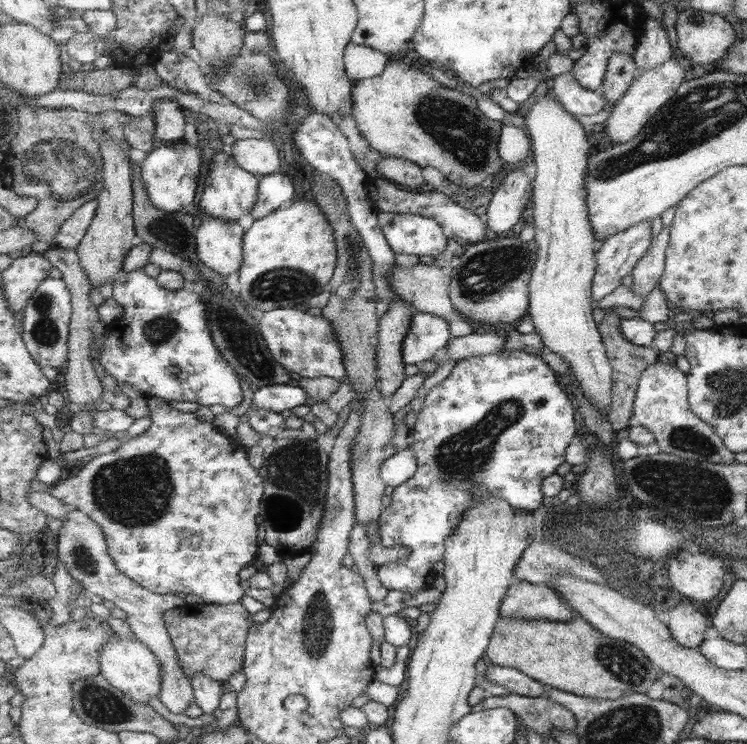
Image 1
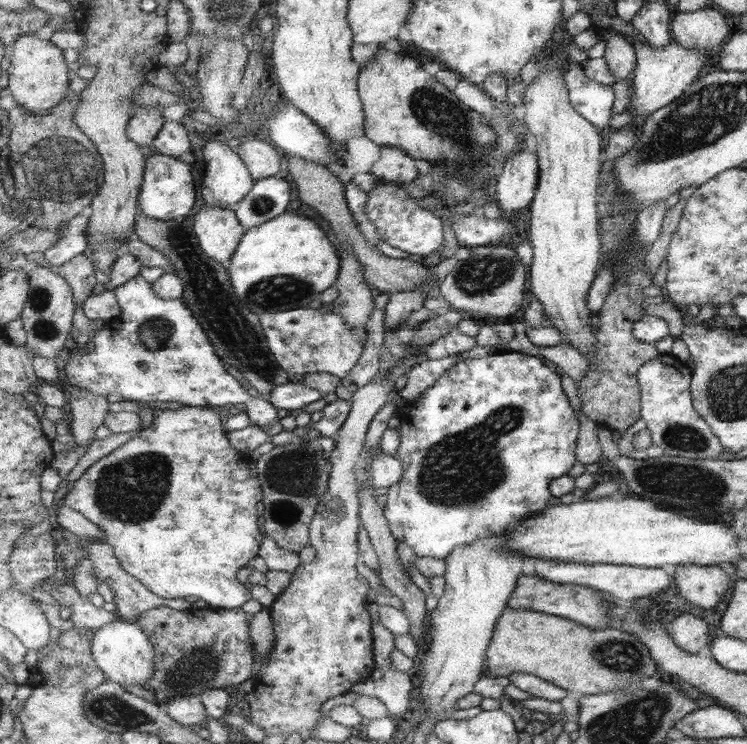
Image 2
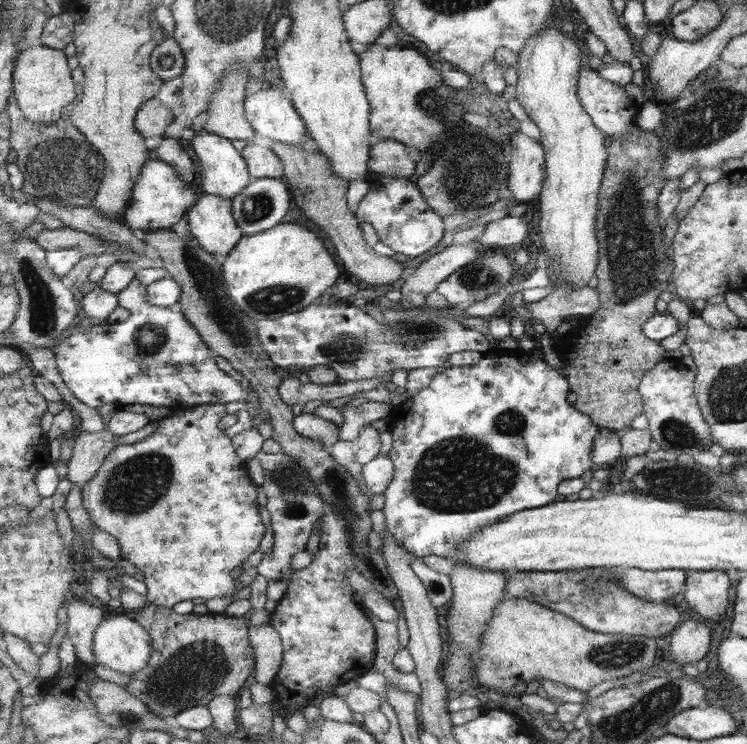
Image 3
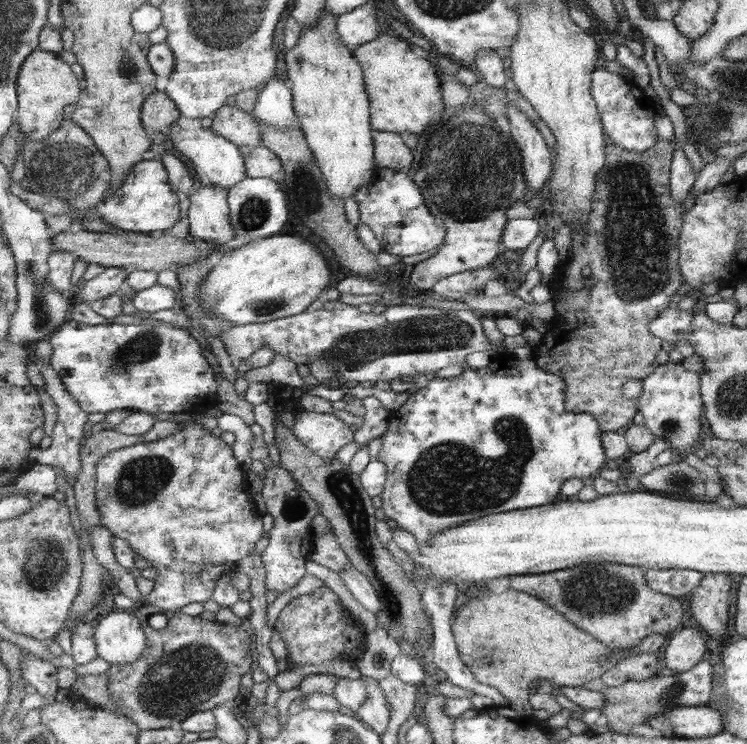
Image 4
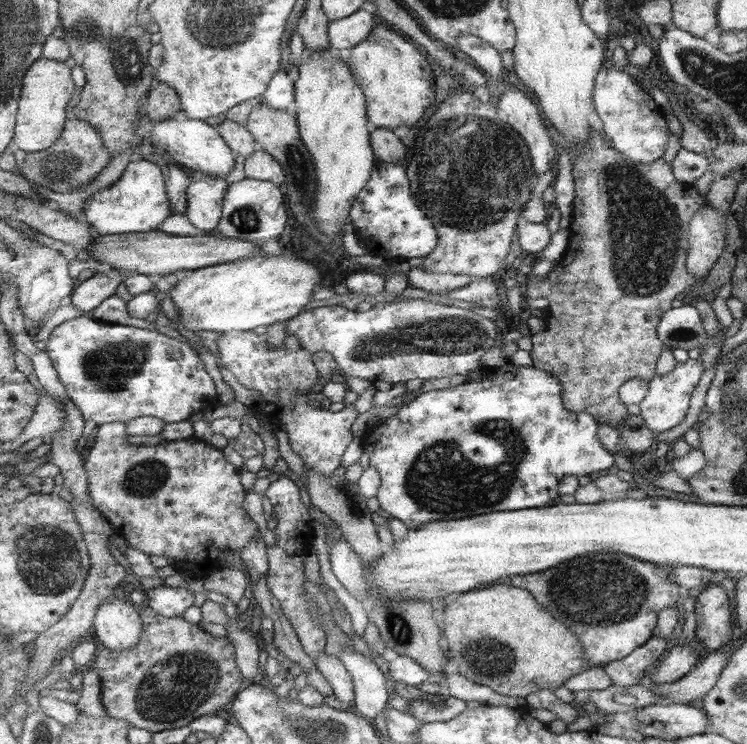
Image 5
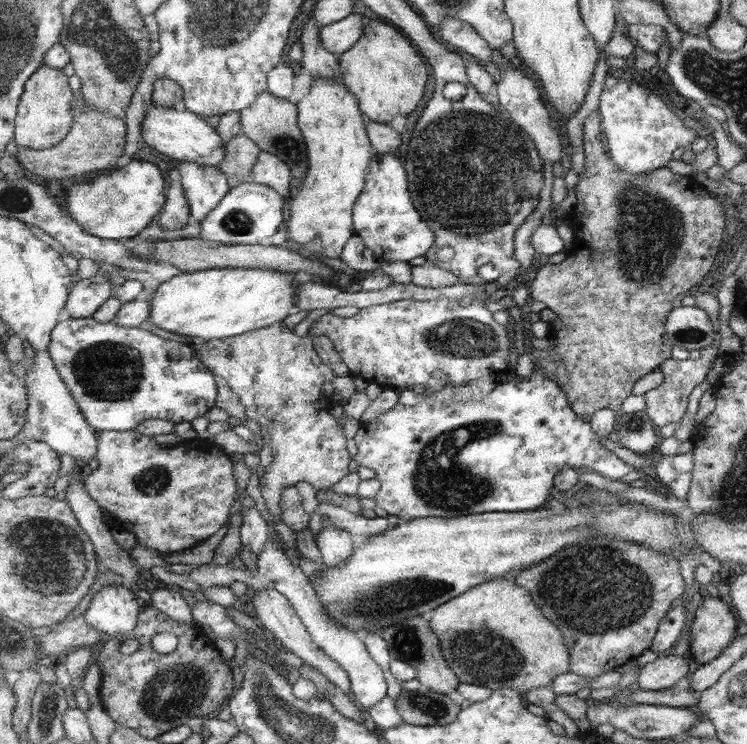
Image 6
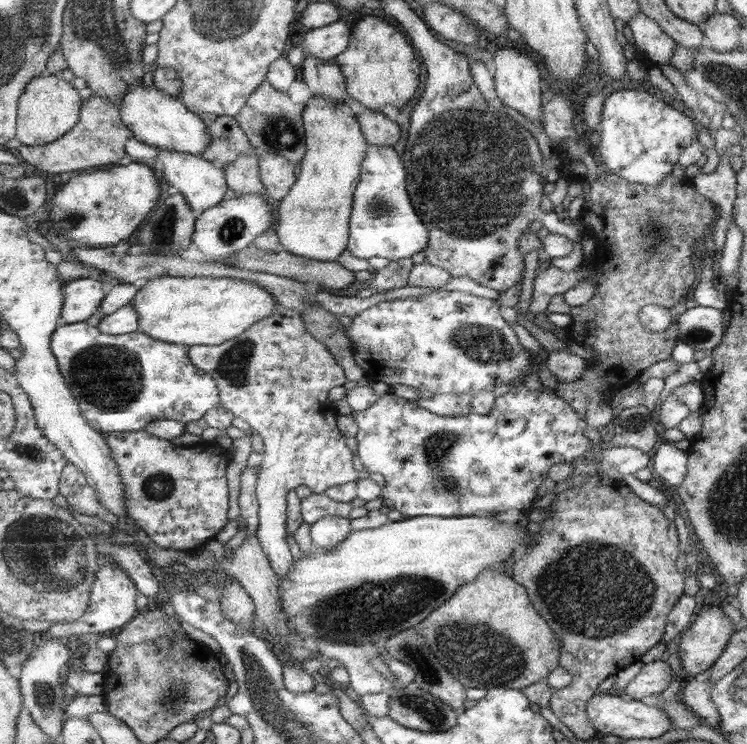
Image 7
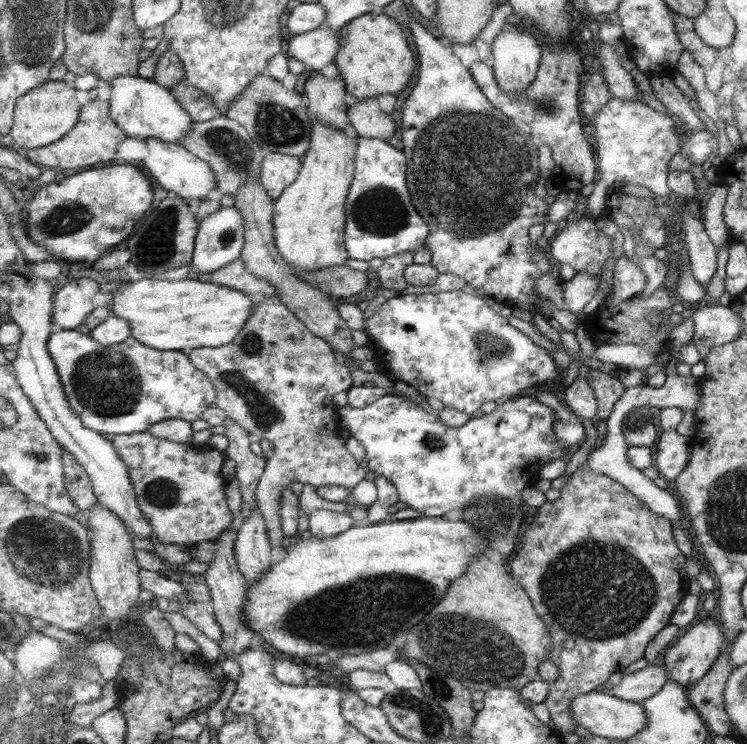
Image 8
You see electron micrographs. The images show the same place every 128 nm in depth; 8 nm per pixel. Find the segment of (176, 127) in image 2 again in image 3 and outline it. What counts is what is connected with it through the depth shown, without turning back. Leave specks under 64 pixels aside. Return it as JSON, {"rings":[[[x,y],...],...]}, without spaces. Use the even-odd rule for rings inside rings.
{"rings":[[[169,135],[161,138],[161,143],[153,153],[155,157],[175,166],[175,170],[179,172],[179,176],[183,176],[185,182],[195,180],[195,162],[183,148],[183,141],[180,138],[172,138]]]}

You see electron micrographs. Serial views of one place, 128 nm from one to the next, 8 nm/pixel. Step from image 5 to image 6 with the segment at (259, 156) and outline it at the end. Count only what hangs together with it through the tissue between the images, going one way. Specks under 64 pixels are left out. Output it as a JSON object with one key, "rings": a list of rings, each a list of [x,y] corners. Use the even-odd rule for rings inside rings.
{"rings":[[[261,152],[255,166],[253,166],[253,178],[259,184],[275,188],[286,201],[291,198],[293,171],[291,171],[289,163],[277,155]]]}

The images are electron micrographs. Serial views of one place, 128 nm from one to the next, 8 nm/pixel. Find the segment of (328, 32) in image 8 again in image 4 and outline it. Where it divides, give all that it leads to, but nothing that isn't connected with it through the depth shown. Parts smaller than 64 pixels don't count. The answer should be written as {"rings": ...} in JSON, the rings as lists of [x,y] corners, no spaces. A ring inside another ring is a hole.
{"rings":[[[375,3],[363,4],[337,17],[337,30],[349,50],[374,41],[382,34],[379,30],[379,10]]]}

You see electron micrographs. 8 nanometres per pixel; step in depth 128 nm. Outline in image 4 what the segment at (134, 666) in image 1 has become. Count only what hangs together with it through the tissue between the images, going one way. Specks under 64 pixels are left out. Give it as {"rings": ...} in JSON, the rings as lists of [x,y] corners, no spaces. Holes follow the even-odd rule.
{"rings":[[[114,609],[95,624],[98,656],[111,665],[135,663],[147,648],[146,630],[131,610]]]}

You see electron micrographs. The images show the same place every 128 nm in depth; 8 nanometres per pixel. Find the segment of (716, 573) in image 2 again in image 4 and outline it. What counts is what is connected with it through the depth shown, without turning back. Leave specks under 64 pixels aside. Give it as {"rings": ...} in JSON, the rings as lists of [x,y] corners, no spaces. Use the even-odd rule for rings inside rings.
{"rings":[[[705,573],[702,586],[689,598],[691,614],[700,628],[717,640],[727,634],[727,626],[731,622],[731,590],[729,575]],[[686,624],[669,638],[664,650],[666,672],[678,674],[697,666],[707,654],[701,629],[691,628]]]}

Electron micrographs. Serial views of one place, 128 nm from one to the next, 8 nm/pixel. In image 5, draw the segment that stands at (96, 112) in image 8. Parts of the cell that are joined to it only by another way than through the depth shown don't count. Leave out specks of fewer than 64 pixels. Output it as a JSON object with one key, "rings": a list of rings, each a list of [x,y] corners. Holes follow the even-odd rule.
{"rings":[[[75,118],[66,122],[63,136],[51,148],[28,153],[21,170],[27,180],[41,187],[44,193],[47,193],[47,190],[66,193],[91,182],[111,161],[103,133],[85,119]]]}

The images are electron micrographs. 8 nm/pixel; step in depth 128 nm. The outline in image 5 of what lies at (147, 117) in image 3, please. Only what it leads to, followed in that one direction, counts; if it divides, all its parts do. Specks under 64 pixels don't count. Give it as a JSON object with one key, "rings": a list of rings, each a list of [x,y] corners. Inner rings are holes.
{"rings":[[[156,83],[147,95],[146,113],[152,122],[175,117],[182,110],[181,96],[175,87]]]}

